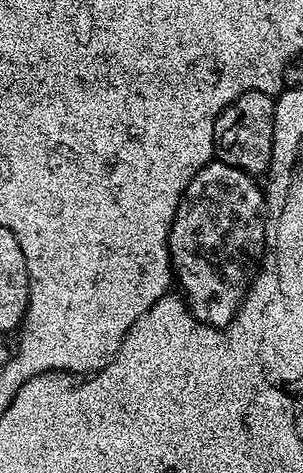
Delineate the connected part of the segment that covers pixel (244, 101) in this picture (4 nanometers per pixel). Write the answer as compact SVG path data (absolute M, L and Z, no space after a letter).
M246 91L230 102L218 115L214 127L215 160L230 167L238 167L243 173L259 178L267 174L272 162L274 147L274 115L276 102L269 94Z

